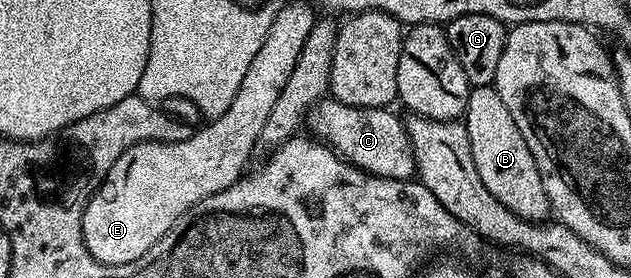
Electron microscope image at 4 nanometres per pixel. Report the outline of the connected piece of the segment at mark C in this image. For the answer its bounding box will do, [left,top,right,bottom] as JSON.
[312,96,416,180]

